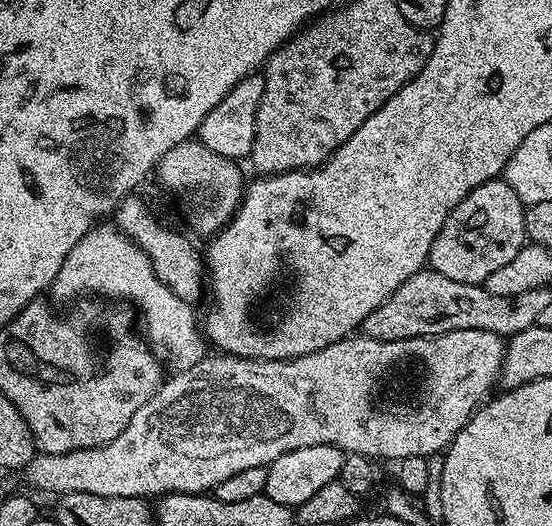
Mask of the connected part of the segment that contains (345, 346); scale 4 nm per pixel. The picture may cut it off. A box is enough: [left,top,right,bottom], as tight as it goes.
[24,330,506,498]

